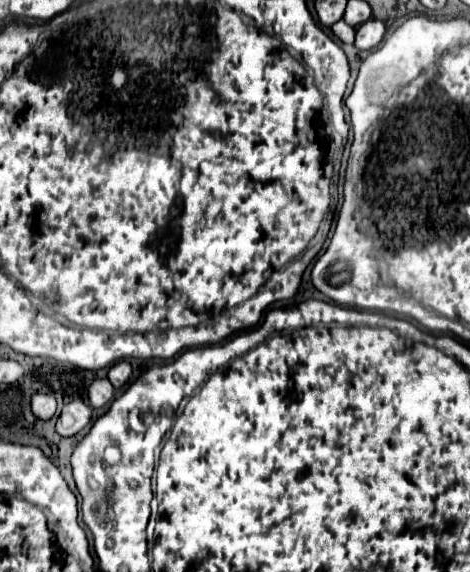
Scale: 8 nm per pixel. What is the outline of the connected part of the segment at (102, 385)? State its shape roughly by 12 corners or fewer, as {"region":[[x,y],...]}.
{"region":[[107,378],[93,380],[89,402],[101,408],[113,398],[113,386]]}

